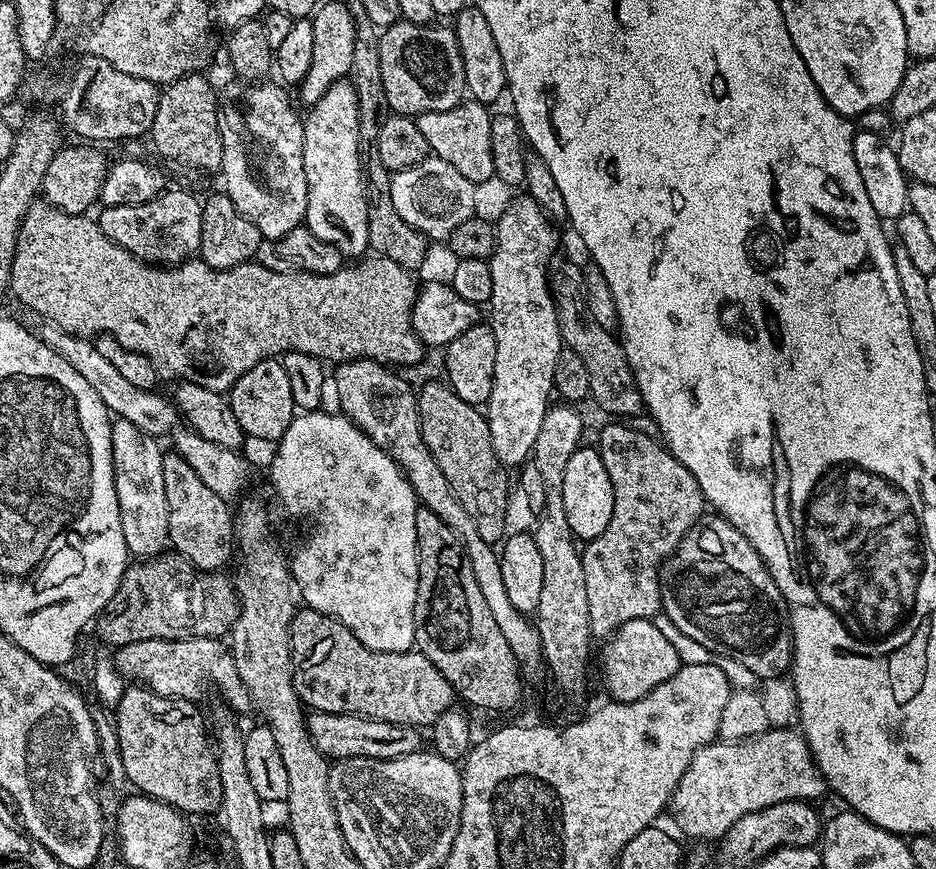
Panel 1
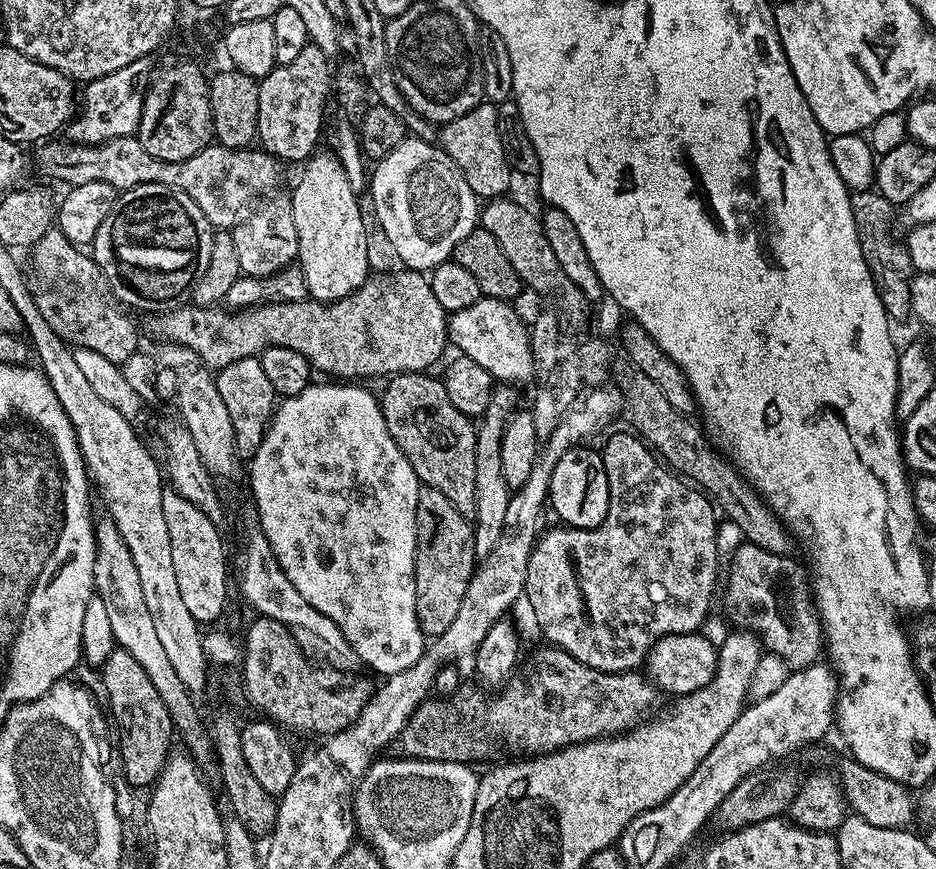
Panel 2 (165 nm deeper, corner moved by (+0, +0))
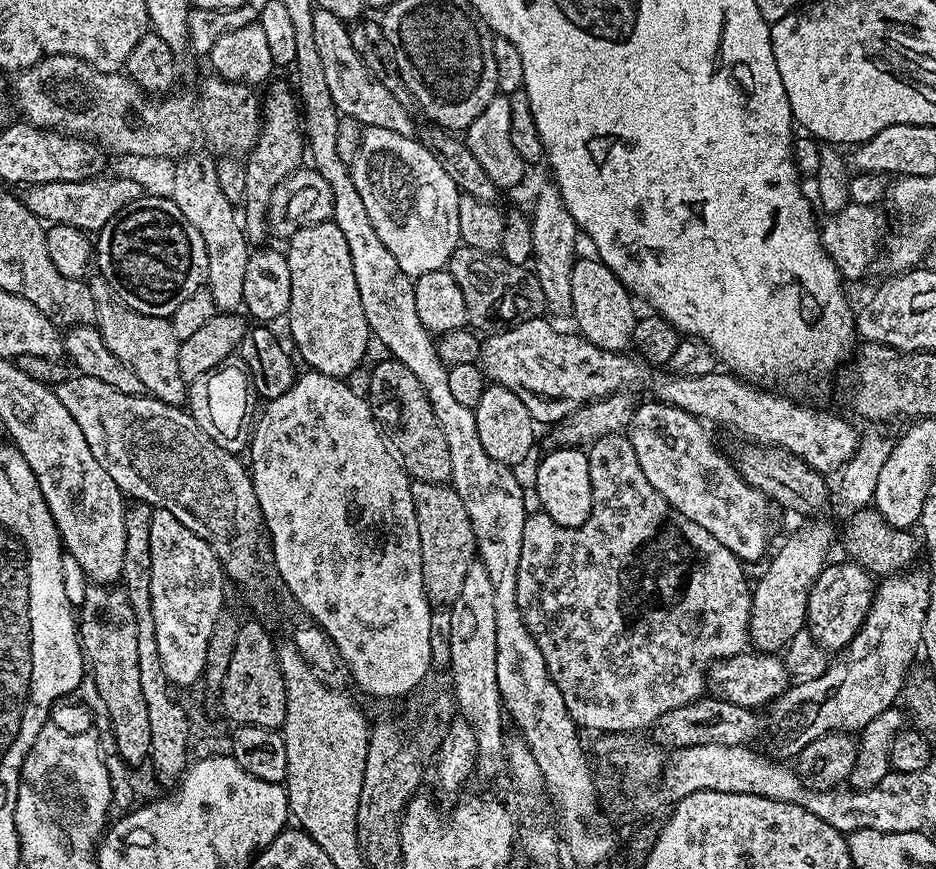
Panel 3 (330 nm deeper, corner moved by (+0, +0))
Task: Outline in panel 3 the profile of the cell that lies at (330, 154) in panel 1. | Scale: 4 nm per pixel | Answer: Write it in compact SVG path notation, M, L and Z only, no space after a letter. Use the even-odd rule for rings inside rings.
M327 220L321 224L305 224L303 228L299 228L293 236L287 237L286 255L288 257L288 265L290 266L290 306L288 307L288 315L286 323L288 323L288 332L292 335L292 340L296 343L296 348L300 351L300 356L305 360L307 367L314 372L321 372L327 376L337 378L348 378L348 375L359 366L364 360L364 355L368 352L368 340L370 341L370 333L368 331L368 323L366 322L366 314L362 310L362 298L358 298L358 286L354 282L354 266L350 262L350 246L346 246L346 237L342 235L342 230L338 230L338 226L332 220Z

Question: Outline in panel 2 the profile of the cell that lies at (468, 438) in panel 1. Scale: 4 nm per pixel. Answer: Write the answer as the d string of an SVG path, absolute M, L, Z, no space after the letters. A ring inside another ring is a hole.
M402 372L387 381L384 393L379 393L382 418L386 422L386 430L390 430L390 438L406 454L410 466L414 466L414 474L425 488L442 490L450 502L454 502L454 510L458 514L472 518L476 514L476 430L477 425L462 410L454 407L454 402L446 394L443 379L436 380L432 374L424 372Z

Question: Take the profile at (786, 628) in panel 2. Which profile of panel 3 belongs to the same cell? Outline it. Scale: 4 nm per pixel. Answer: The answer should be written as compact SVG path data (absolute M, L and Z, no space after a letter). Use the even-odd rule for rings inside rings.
M851 562L825 563L818 574L816 584L808 595L806 630L829 653L836 654L858 634L867 612L871 608L874 593L874 577L862 566Z

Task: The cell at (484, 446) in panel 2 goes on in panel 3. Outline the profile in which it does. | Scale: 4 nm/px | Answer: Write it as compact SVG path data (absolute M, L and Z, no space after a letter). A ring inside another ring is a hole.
M480 559L472 561L470 570L466 570L466 579L462 582L462 590L458 598L450 606L450 662L452 674L451 695L454 697L458 712L469 719L477 738L477 754L475 771L484 776L496 776L505 767L504 732L505 715L502 713L500 691L498 690L498 634L494 630L494 586L490 586L490 574L486 574L486 566Z

